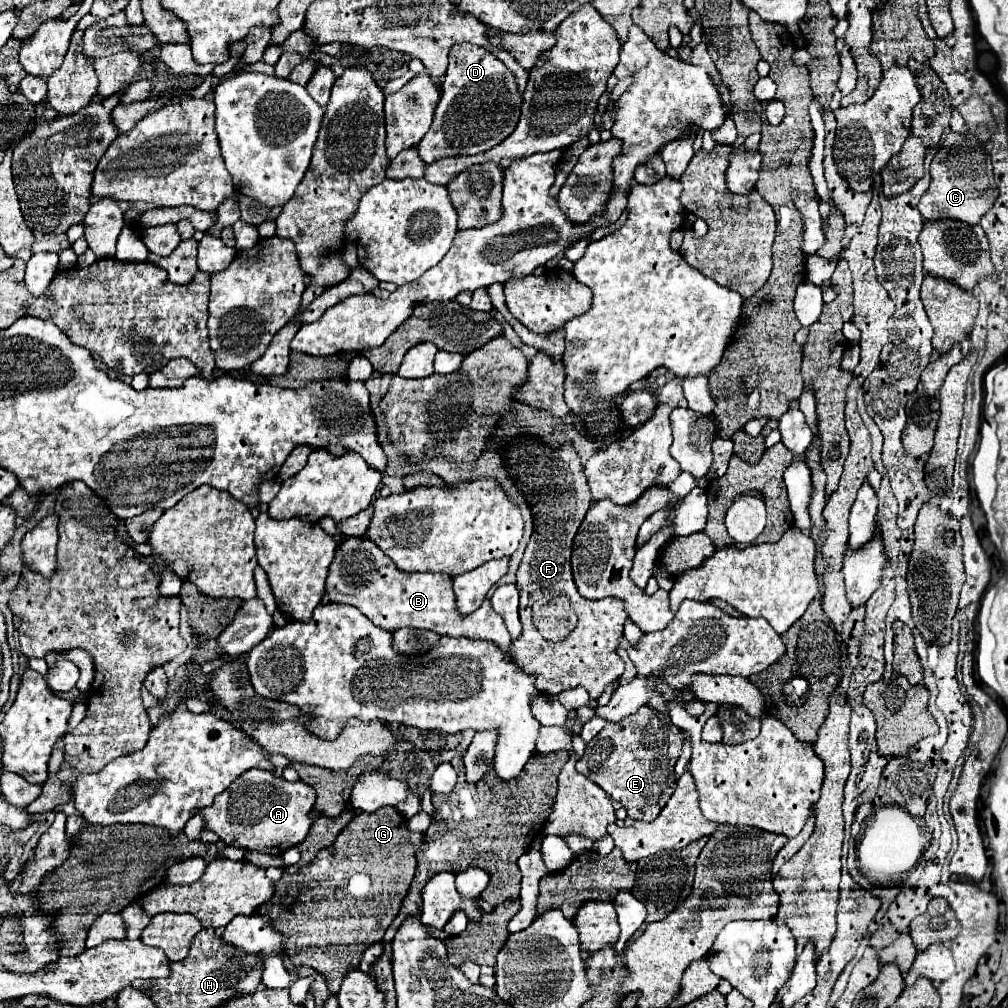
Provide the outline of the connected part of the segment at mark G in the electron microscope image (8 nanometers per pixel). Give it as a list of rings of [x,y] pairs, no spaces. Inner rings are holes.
[[[382,807],[376,813],[356,811],[356,817],[340,833],[332,847],[322,849],[310,865],[298,869],[294,875],[284,875],[276,883],[272,901],[260,905],[258,913],[270,917],[274,929],[280,929],[280,933],[284,935],[284,953],[296,967],[306,965],[322,973],[332,995],[338,993],[344,975],[360,965],[362,953],[370,945],[382,941],[384,929],[398,915],[402,899],[406,897],[406,891],[416,873],[414,855],[420,841],[422,833],[412,833],[406,825],[406,817],[402,817],[394,807]],[[286,895],[298,897],[298,903],[284,907],[280,899]]]

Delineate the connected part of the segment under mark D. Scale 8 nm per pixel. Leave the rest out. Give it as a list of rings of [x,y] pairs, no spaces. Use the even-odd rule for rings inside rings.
[[[464,42],[450,49],[450,63],[442,83],[442,99],[434,121],[416,145],[424,163],[434,163],[454,155],[476,155],[496,147],[518,125],[522,97],[512,71],[484,47]]]

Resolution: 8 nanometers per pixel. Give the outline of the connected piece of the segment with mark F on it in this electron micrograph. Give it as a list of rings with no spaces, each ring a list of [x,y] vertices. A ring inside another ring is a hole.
[[[534,437],[514,439],[504,455],[508,461],[508,471],[518,481],[518,487],[524,491],[534,515],[534,533],[524,551],[524,559],[518,567],[518,583],[516,583],[520,591],[520,621],[524,625],[524,631],[520,639],[512,641],[512,655],[526,675],[536,675],[538,691],[558,695],[566,689],[584,687],[592,699],[598,699],[606,691],[606,687],[618,681],[620,675],[624,673],[624,661],[618,657],[616,647],[622,637],[626,611],[624,611],[624,601],[618,601],[616,597],[606,597],[600,601],[584,599],[578,593],[572,579],[572,569],[570,569],[572,539],[580,527],[580,521],[584,519],[586,511],[592,505],[590,489],[580,465],[580,457],[572,445],[554,451]]]

